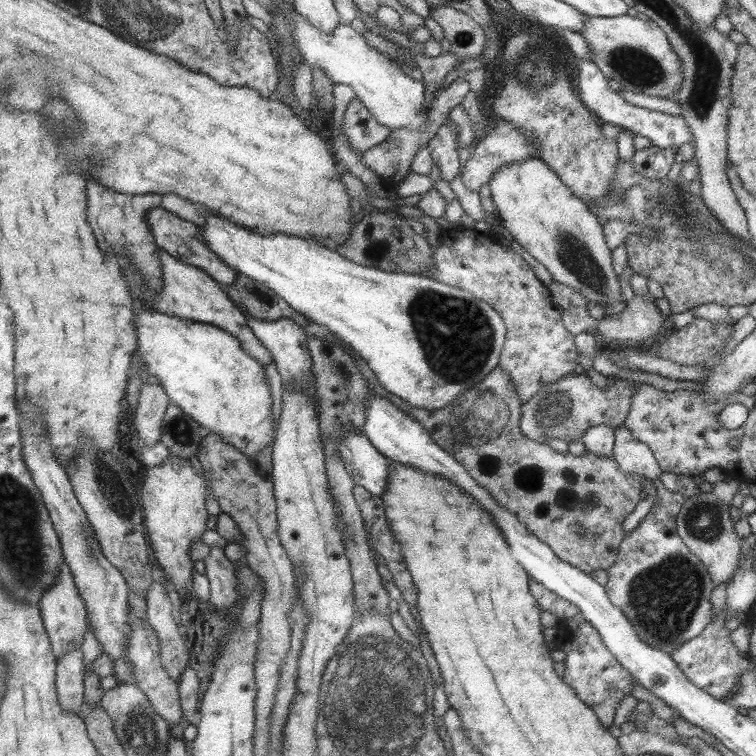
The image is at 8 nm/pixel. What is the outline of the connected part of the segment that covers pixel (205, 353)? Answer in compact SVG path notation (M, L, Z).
M153 309L139 311L133 323L137 330L136 354L139 360L143 360L143 364L147 364L148 373L157 376L159 385L163 387L171 403L207 430L208 434L219 435L227 444L251 460L257 452L272 442L272 399L267 379L262 365L243 350L236 337L215 325L179 319Z

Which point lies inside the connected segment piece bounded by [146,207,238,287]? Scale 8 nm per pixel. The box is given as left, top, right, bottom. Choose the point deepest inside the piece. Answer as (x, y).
(184, 241)

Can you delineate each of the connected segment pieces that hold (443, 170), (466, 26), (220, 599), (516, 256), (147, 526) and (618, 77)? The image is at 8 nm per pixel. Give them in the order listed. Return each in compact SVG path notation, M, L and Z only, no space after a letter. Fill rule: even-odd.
M442 124L426 145L430 152L430 158L434 163L433 165L438 167L441 181L447 181L449 185L460 170L454 138L455 134L452 129Z
M430 6L428 16L442 28L451 53L471 59L482 52L485 32L467 14L449 6Z
M216 545L209 546L209 553L202 561L204 575L210 586L209 603L218 613L228 611L238 600L232 562L223 555L223 548Z
M462 226L441 231L438 242L437 247L431 247L431 270L425 270L425 272L421 272L421 275L429 273L431 279L435 281L463 289L479 300L486 301L491 308L495 309L495 312L499 313L499 316L505 321L506 338L502 352L498 356L498 364L510 376L511 384L514 385L521 403L533 398L539 390L542 390L543 385L554 383L555 380L572 374L571 370L577 364L573 335L561 326L559 312L553 308L547 288L541 286L541 282L535 278L535 274L531 270L533 262L529 258L515 247L507 250L507 247L501 248L501 246L489 242L487 238L481 240L477 231Z
M169 454L169 457L167 457L163 463L149 467L146 470L145 478L143 479L143 485L141 487L141 506L143 507L143 512L145 512L145 514L143 514L143 526L146 532L146 539L149 540L149 544L151 544L151 557L155 564L157 564L158 570L160 570L161 574L163 574L163 579L171 582L178 596L185 597L185 599L187 599L189 596L183 596L183 594L185 594L185 592L189 592L189 588L191 588L191 568L193 568L193 566L191 566L190 556L191 546L194 546L195 542L199 542L199 540L201 540L201 534L203 534L203 531L205 530L205 522L209 516L203 504L203 502L205 502L205 491L205 481L203 481L203 476L198 476L195 471L193 471L191 463L189 463L187 459L177 458L171 454Z
M623 15L605 18L589 16L577 29L591 48L593 61L601 74L619 84L621 90L659 98L675 98L682 90L682 61L666 38L666 33L652 20Z

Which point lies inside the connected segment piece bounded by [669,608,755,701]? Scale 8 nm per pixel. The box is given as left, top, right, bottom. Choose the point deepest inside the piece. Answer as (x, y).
(709, 661)

